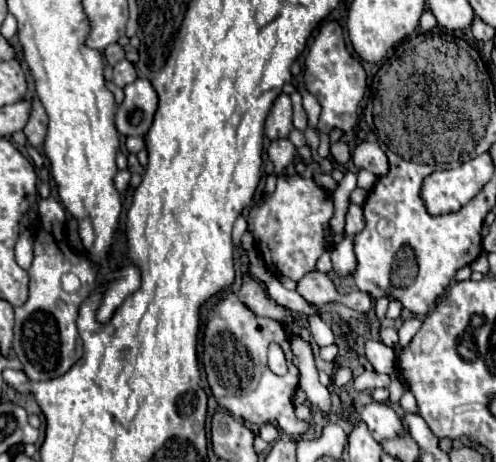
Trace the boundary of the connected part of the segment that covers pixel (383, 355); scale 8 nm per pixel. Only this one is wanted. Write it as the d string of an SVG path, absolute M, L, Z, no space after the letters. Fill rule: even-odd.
M376 340L366 342L366 356L368 356L368 360L376 372L382 372L382 374L394 374L396 372L394 350L388 348L386 344L376 342Z

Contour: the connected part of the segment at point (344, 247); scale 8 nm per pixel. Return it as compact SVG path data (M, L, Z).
M342 236L340 242L336 242L330 250L332 258L332 270L338 276L348 276L356 270L356 256L354 256L354 242L350 236Z

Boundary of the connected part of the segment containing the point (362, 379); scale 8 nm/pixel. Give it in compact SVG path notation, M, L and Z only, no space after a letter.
M364 371L358 378L354 380L354 388L358 391L364 388L370 388L369 384L372 383L372 388L376 388L376 386L380 386L380 378L378 378L380 374L376 374L376 372L368 372Z

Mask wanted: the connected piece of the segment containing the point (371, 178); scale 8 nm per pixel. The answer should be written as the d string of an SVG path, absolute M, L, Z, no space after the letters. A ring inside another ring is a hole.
M360 170L358 172L358 186L364 188L364 190L368 190L368 192L374 188L376 180L378 180L378 176L372 174L372 172L368 172L368 170Z

